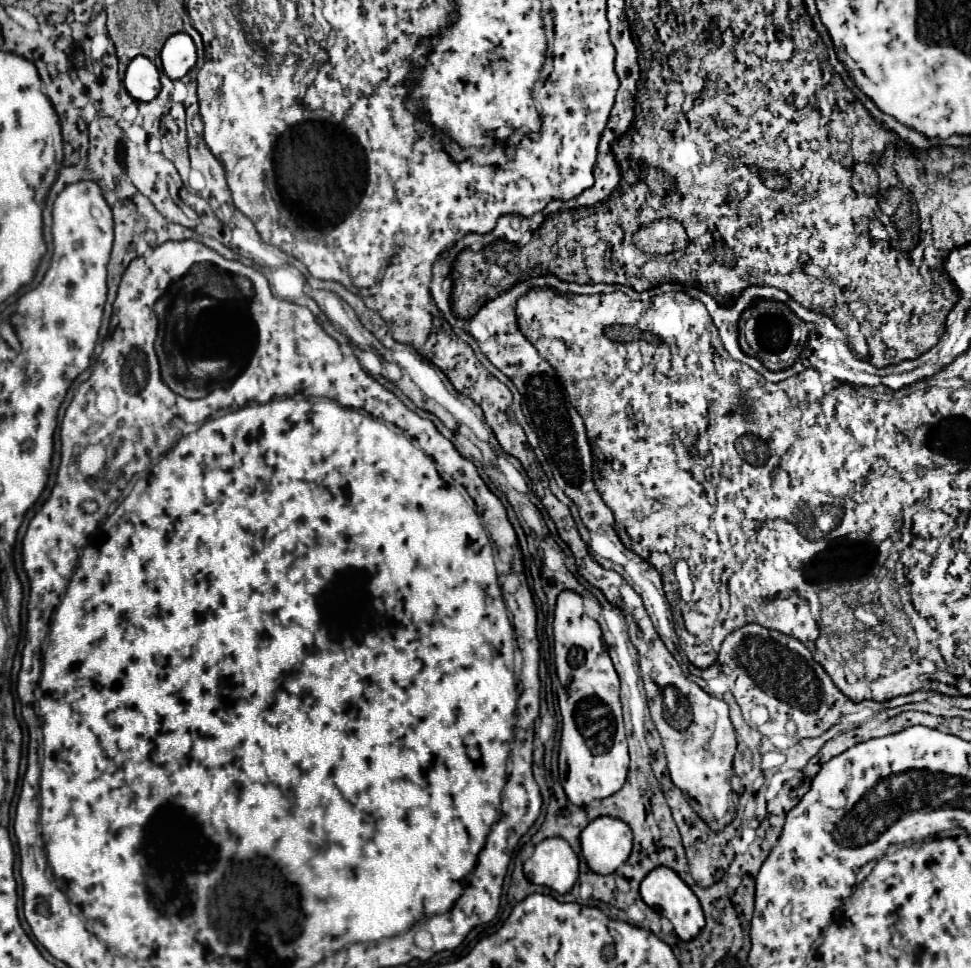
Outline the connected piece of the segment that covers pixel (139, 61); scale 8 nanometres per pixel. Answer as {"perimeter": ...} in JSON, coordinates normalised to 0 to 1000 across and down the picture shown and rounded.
{"perimeter":[[[140,59],[134,63],[128,77],[128,88],[136,102],[148,106],[157,104],[167,92],[163,71],[152,59]]]}

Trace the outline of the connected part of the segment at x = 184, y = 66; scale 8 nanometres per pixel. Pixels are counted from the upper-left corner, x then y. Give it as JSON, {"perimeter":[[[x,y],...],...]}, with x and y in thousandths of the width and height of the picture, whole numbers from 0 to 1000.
{"perimeter":[[[181,34],[173,38],[167,51],[167,67],[169,75],[181,84],[187,82],[202,67],[202,49],[196,36]]]}

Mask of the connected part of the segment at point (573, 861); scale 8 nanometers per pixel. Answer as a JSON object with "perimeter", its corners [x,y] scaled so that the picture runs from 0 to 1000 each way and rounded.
{"perimeter":[[[560,867],[540,892],[540,904],[552,914],[585,923],[595,908],[595,885],[581,867]]]}

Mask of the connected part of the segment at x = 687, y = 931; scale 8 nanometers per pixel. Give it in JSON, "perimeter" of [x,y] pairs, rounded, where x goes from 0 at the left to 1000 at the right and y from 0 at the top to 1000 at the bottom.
{"perimeter":[[[676,896],[674,900],[669,900],[669,904],[665,904],[665,908],[659,914],[659,925],[661,925],[661,929],[663,929],[663,933],[667,937],[671,937],[676,943],[680,943],[686,949],[690,949],[690,954],[694,956],[694,964],[702,972],[713,972],[721,964],[721,960],[725,958],[725,943],[723,943],[723,937],[721,937],[719,927],[688,896]]]}

